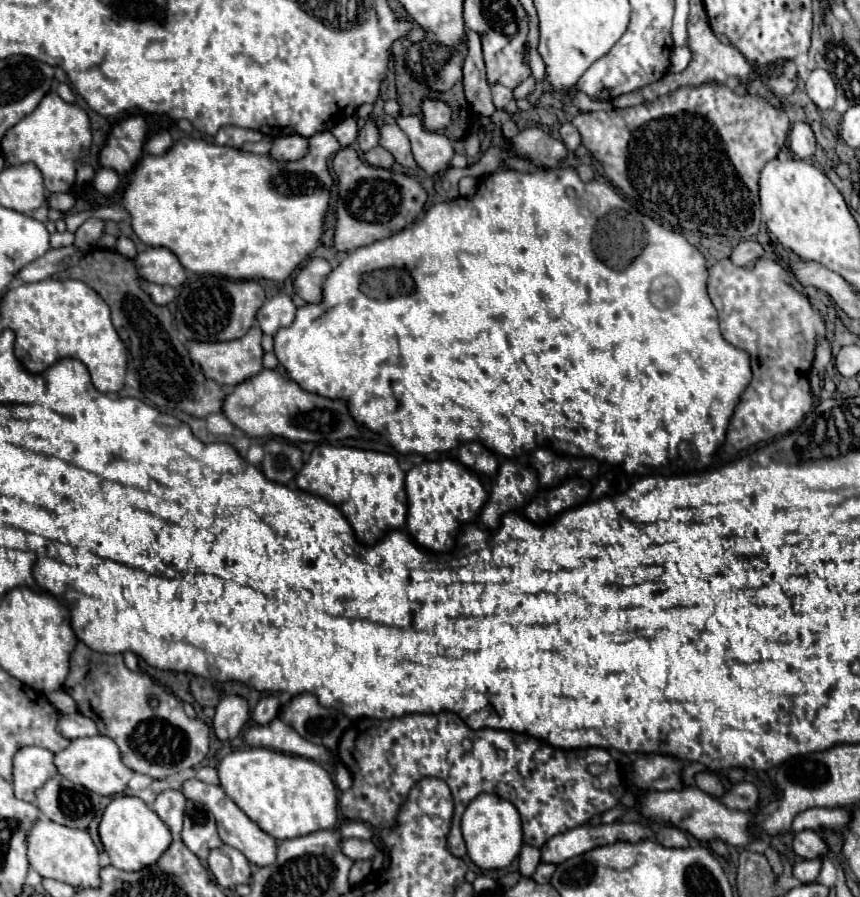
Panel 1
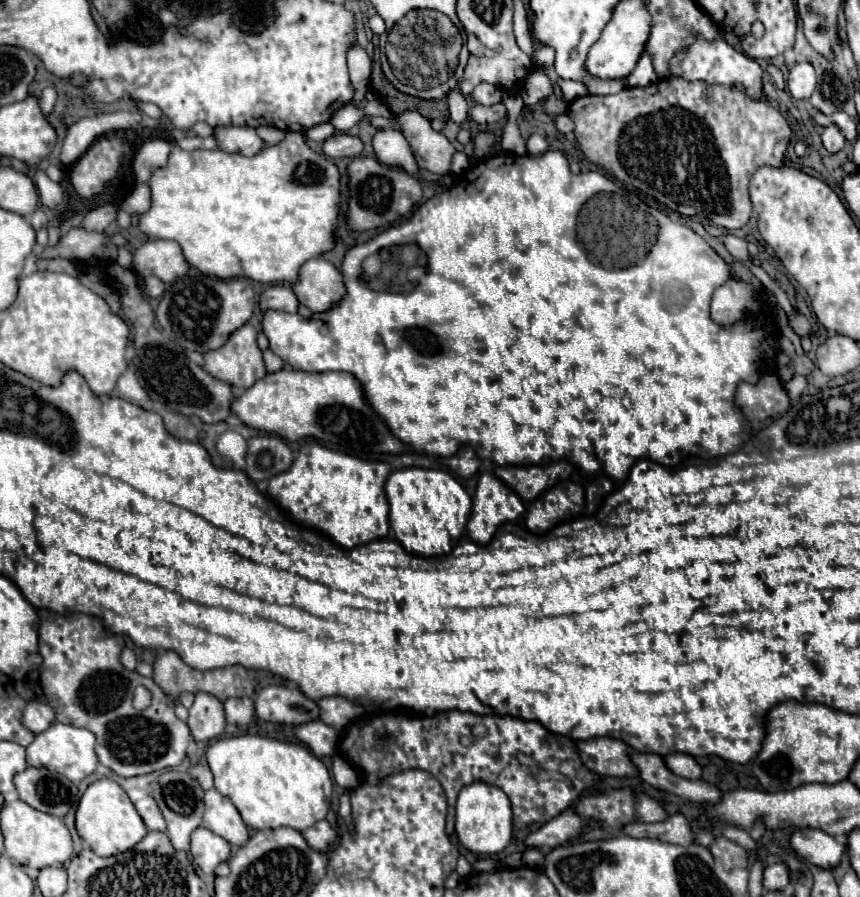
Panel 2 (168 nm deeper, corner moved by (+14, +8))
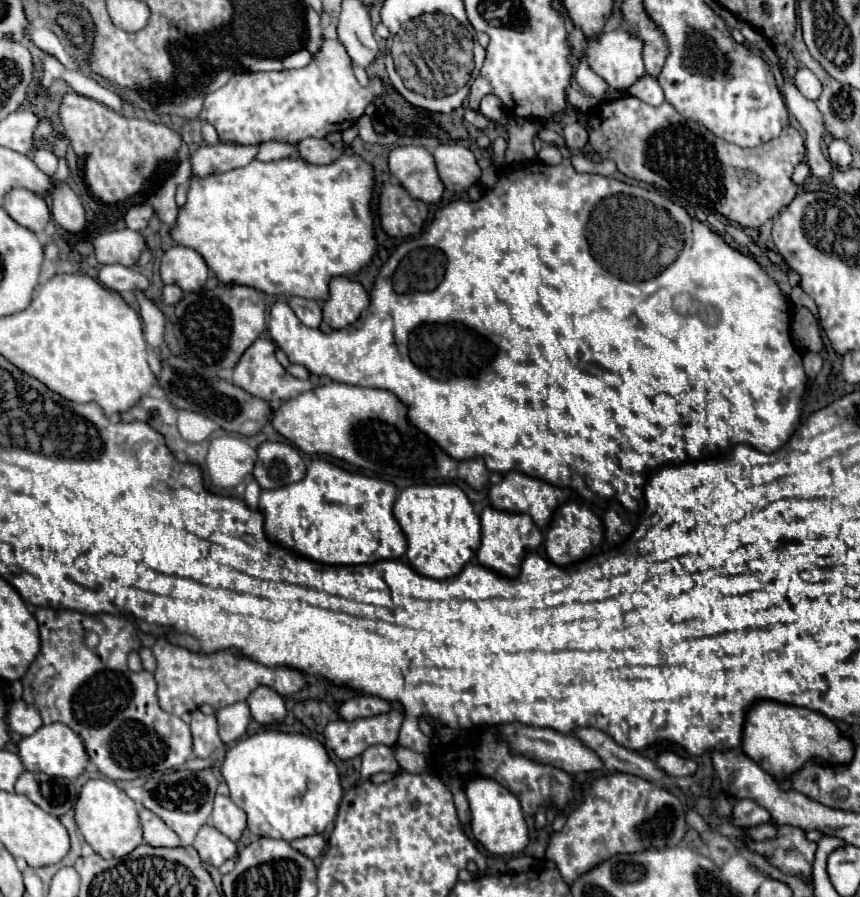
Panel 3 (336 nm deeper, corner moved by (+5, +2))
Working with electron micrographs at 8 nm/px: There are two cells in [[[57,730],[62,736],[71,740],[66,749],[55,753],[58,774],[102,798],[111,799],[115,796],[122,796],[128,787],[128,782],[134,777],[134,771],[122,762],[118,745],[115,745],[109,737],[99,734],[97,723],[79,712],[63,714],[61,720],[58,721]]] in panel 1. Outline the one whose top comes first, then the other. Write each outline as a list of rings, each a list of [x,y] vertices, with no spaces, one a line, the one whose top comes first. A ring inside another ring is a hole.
[[[79,712],[69,715],[63,714],[61,720],[58,721],[57,730],[62,736],[70,740],[99,735],[97,723]]]
[[[102,734],[71,740],[66,749],[55,753],[55,765],[58,767],[60,776],[85,787],[89,792],[94,792],[102,798],[111,799],[122,796],[128,787],[128,782],[134,777],[134,771],[122,762],[118,745]]]

